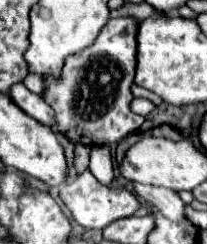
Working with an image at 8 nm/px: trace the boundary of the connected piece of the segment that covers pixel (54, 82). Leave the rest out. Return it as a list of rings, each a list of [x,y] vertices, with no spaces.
[[[132,17],[110,19],[88,49],[66,57],[60,77],[42,75],[44,87],[46,87],[44,89],[46,101],[54,109],[58,135],[64,135],[72,143],[96,147],[96,145],[118,143],[126,139],[130,133],[136,133],[140,129],[140,125],[144,123],[144,117],[130,111],[130,101],[134,99],[130,93],[130,85],[134,79],[134,69],[136,69],[136,29],[138,29],[138,21]]]

